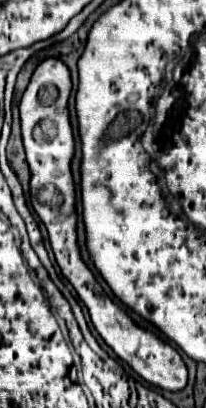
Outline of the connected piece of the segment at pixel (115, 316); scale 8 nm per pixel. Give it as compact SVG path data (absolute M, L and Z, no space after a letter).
M44 59L22 95L20 101L20 125L26 149L26 163L30 167L30 203L40 221L48 229L48 239L62 275L72 283L82 303L88 307L90 321L104 343L128 363L144 381L166 391L182 391L188 381L186 365L180 353L160 341L150 331L138 327L124 309L120 309L98 285L92 271L80 259L76 245L76 209L74 209L74 181L70 173L70 159L74 153L74 137L68 117L68 97L70 97L70 71L60 59Z

